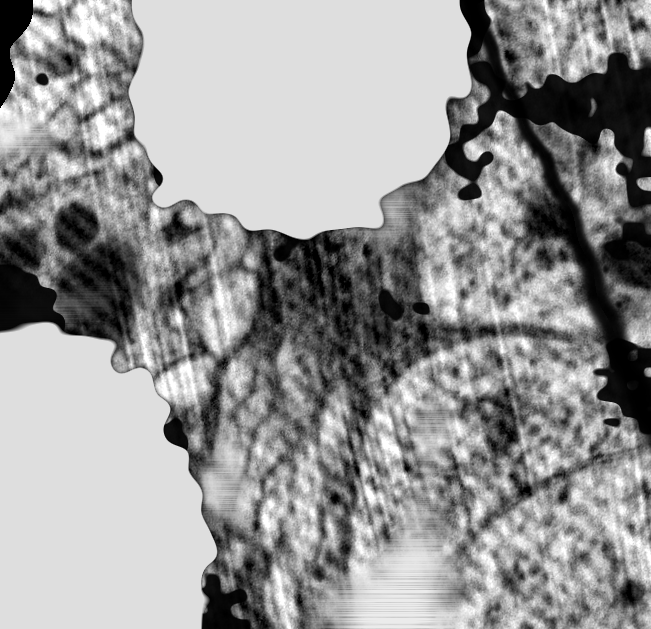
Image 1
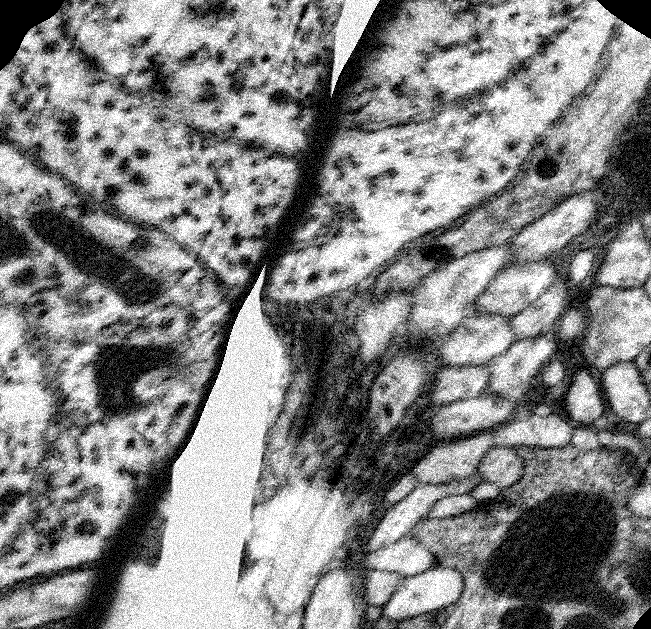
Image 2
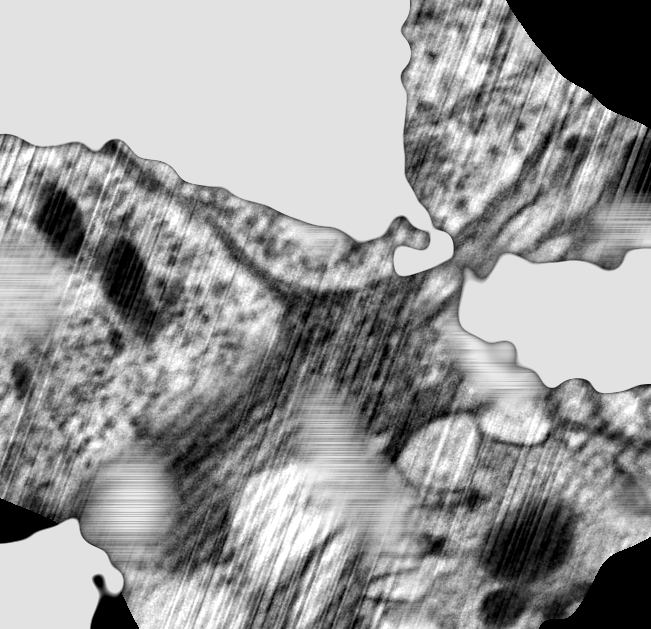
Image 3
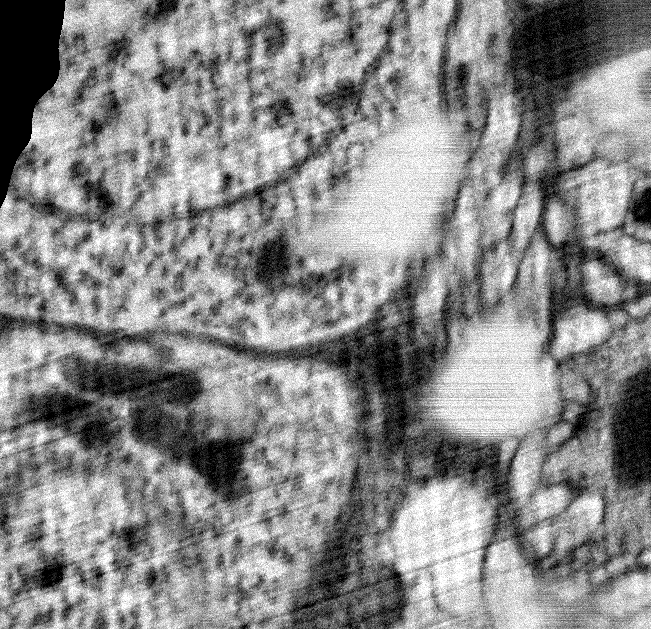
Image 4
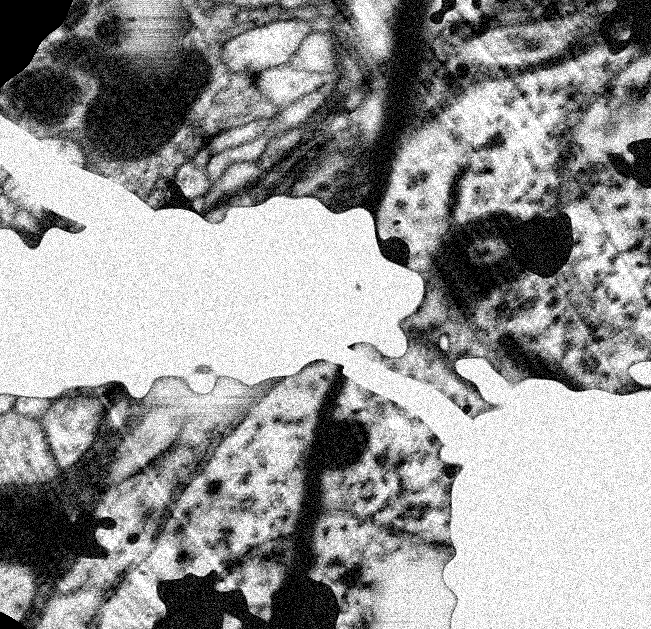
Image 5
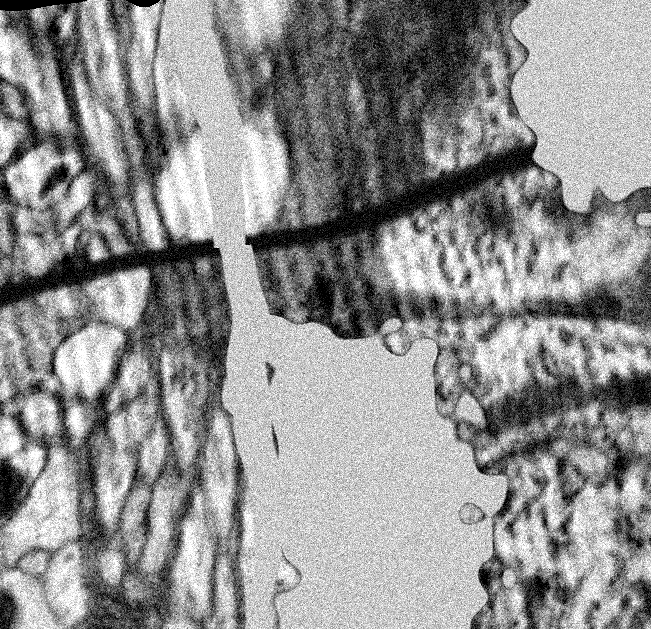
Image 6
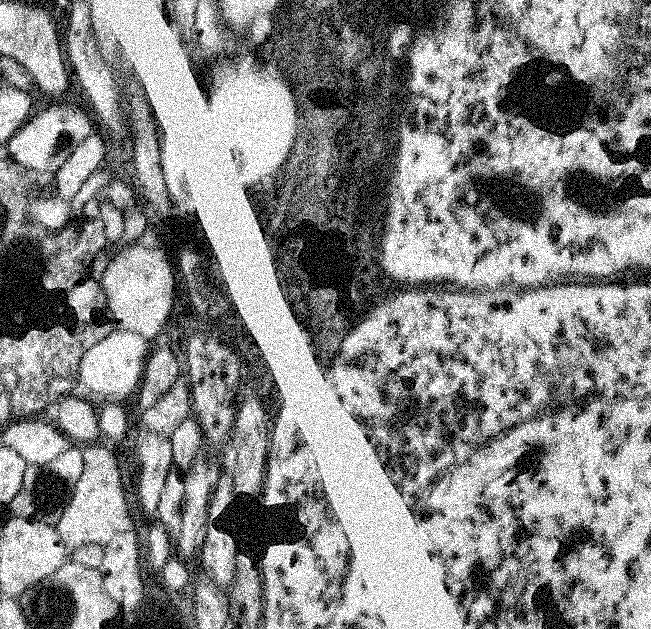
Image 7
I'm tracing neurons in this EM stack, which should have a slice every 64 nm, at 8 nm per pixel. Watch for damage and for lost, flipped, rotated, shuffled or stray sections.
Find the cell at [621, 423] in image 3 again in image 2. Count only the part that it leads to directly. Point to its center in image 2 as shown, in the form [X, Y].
[625, 389]

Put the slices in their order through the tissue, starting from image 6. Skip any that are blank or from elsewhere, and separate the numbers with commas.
6, 7, 3, 1, 4, 2, 5

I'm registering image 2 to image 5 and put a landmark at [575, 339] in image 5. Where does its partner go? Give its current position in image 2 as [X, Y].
[61, 290]

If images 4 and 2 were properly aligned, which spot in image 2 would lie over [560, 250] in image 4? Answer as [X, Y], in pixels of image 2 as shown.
[568, 352]

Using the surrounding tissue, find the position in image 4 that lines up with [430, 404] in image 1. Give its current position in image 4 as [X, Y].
[341, 288]

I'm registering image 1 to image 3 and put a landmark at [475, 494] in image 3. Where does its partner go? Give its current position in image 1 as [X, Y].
[171, 301]

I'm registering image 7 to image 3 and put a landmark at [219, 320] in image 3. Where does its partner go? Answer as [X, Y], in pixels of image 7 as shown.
[417, 227]

